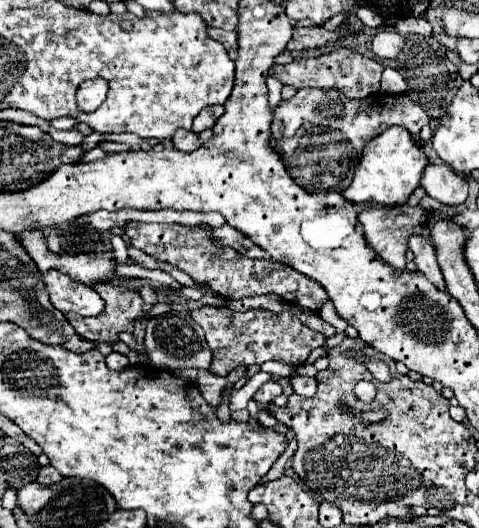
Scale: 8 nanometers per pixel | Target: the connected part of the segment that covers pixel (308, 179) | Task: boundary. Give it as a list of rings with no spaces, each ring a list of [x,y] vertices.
[[[299,89],[291,99],[283,99],[275,109],[275,119],[271,123],[273,139],[277,141],[275,151],[281,155],[289,175],[293,181],[309,193],[329,193],[329,191],[345,191],[353,179],[353,171],[359,163],[361,151],[367,141],[383,133],[385,129],[399,125],[411,133],[411,139],[421,147],[423,141],[419,131],[429,125],[430,118],[427,112],[417,103],[413,103],[407,95],[371,95],[365,99],[347,99],[339,91],[321,91],[321,89]]]

